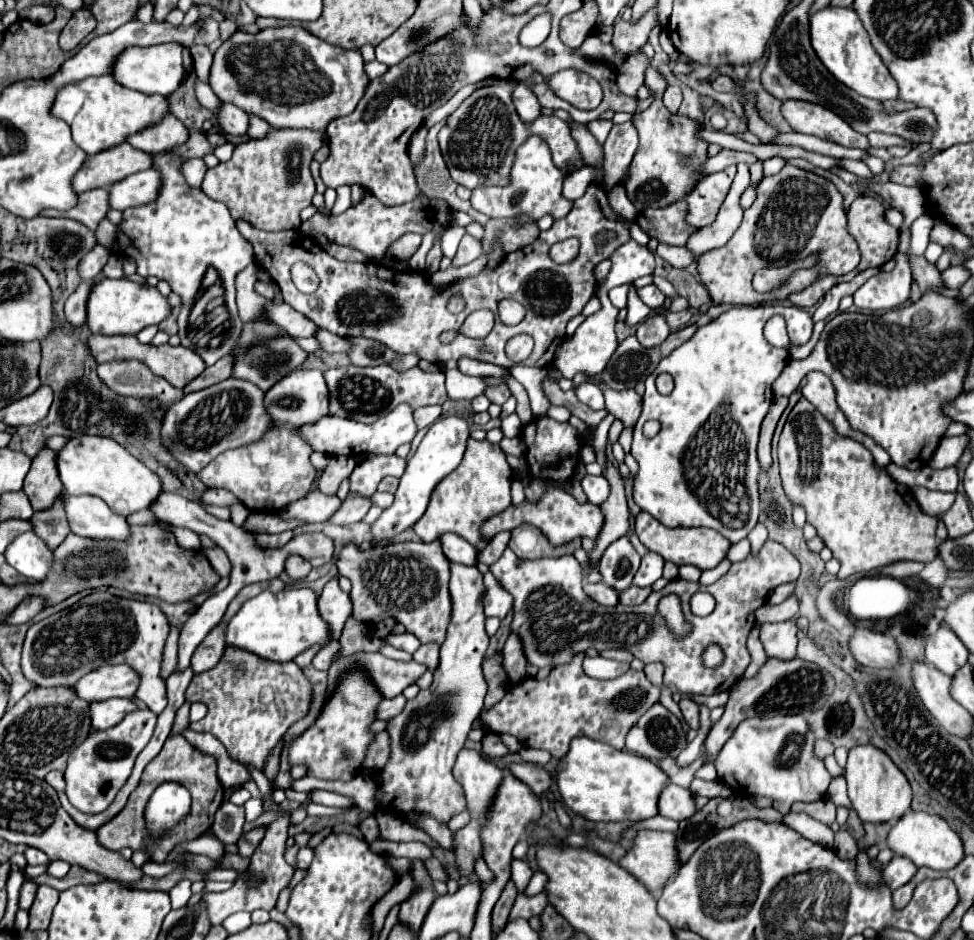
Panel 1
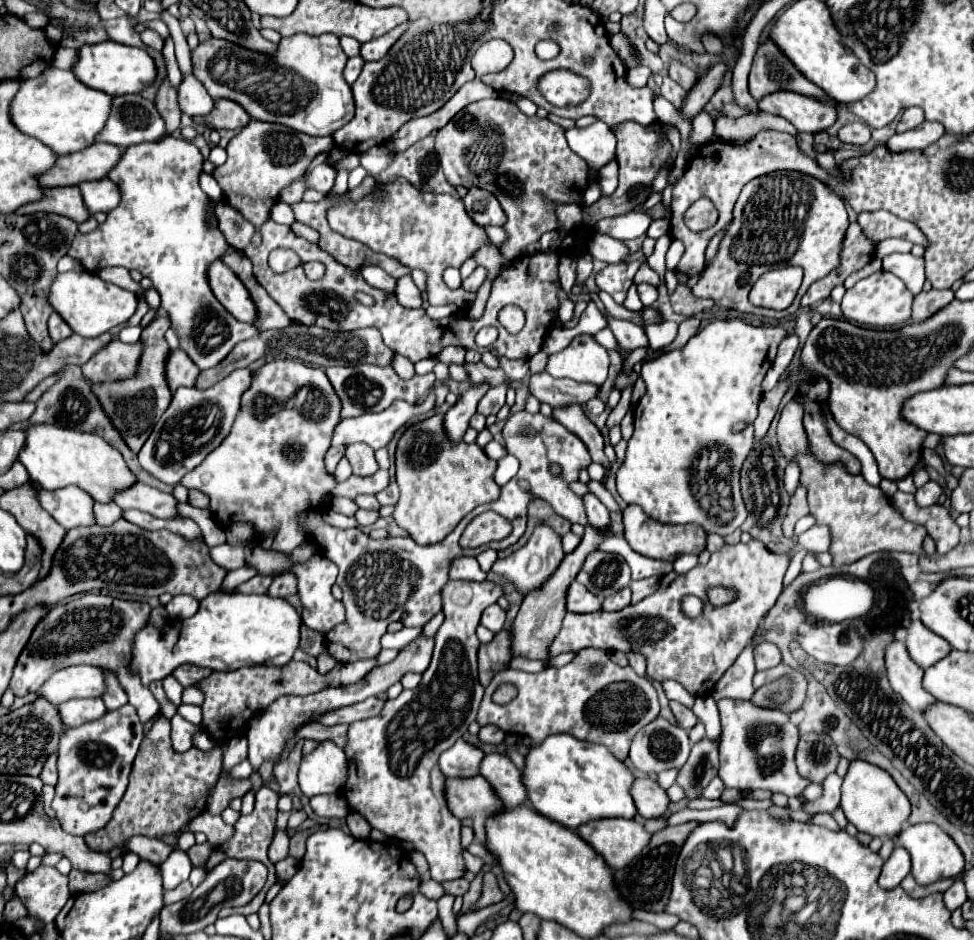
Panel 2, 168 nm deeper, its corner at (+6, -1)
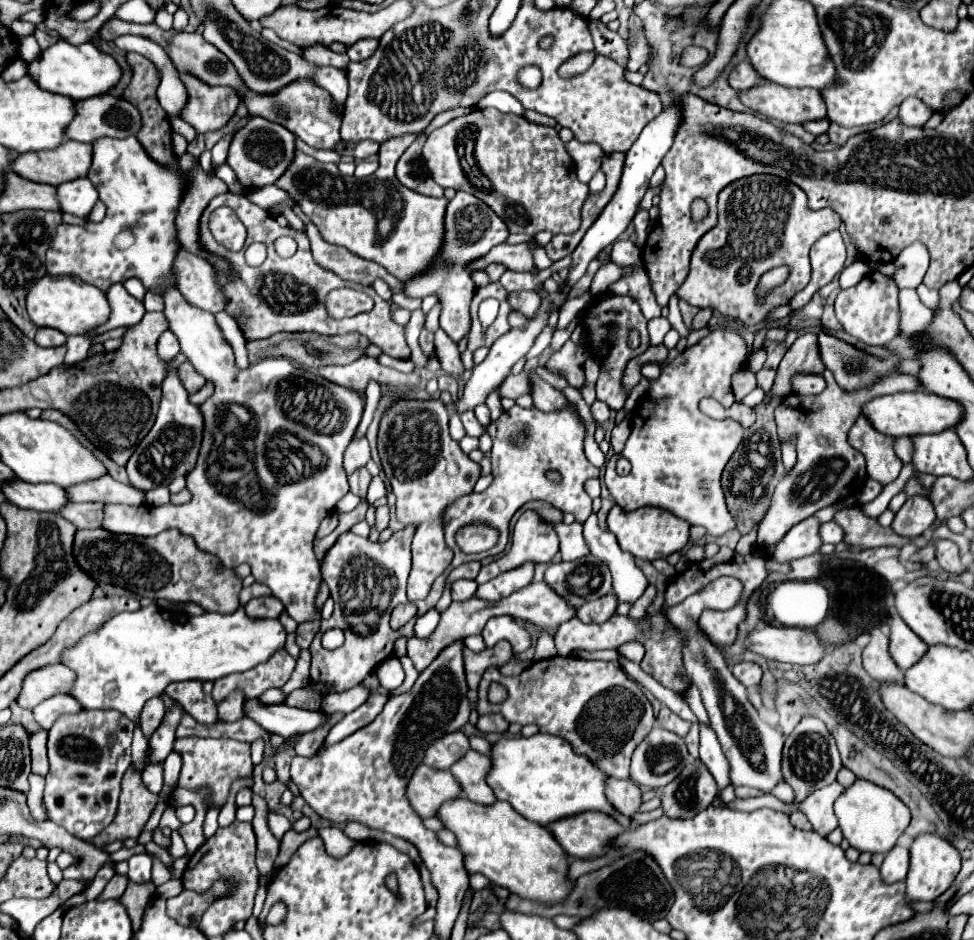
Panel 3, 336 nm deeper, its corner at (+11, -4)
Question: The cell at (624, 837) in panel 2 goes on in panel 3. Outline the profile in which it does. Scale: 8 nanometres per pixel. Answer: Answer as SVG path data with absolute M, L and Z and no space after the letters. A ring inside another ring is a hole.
M586 811L560 819L550 823L548 829L552 835L556 835L554 839L570 859L590 859L592 855L600 857L608 841L624 831L624 827L612 815L600 811Z

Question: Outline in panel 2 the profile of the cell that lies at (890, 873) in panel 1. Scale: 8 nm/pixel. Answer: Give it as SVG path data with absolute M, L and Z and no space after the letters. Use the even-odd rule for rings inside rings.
M897 846L893 850L893 854L889 856L889 860L883 864L883 870L879 876L879 886L885 890L897 888L901 884L901 880L909 874L909 870L911 870L909 852L905 852L905 848Z

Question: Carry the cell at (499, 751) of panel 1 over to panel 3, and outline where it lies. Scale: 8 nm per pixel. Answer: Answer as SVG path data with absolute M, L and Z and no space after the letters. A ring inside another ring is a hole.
M480 715L476 727L484 733L504 733L508 729L508 721L502 715Z

